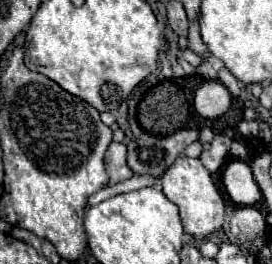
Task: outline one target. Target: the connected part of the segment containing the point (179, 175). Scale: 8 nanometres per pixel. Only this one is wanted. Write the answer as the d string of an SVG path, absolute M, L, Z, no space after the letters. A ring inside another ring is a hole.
M177 157L177 161L163 173L161 177L163 195L179 207L179 215L183 221L183 227L193 237L207 237L213 231L221 229L225 219L225 200L217 187L211 181L209 171L201 165L199 159L189 157Z

